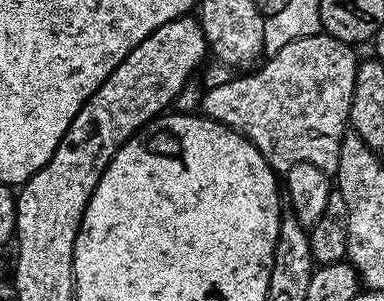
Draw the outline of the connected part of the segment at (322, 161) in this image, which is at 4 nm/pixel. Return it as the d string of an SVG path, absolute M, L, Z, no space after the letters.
M323 31L309 37L296 38L277 54L269 56L259 67L243 75L233 76L232 80L220 87L204 89L199 112L254 143L254 147L258 147L266 163L277 174L287 174L288 169L298 163L310 163L326 174L335 174L348 125L350 103L354 99L358 64L356 52L353 46Z

